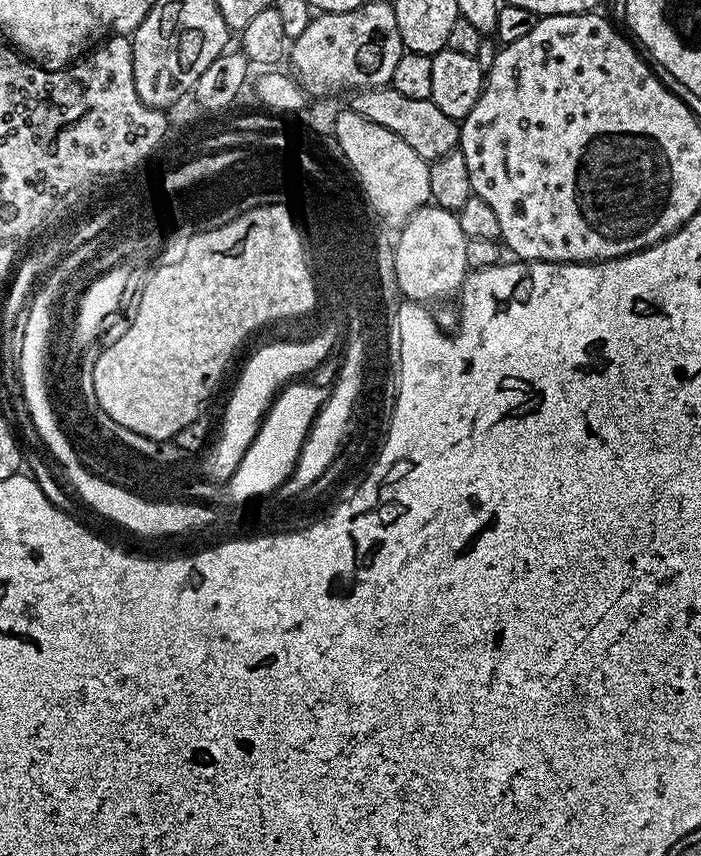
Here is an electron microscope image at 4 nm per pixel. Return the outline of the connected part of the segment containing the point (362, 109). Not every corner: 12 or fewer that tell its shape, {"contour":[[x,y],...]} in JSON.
{"contour":[[391,86],[351,93],[351,111],[394,130],[429,162],[457,151],[460,125]]}

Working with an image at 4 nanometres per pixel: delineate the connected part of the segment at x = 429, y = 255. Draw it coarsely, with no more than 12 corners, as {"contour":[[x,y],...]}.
{"contour":[[419,208],[399,229],[396,288],[455,297],[469,266],[455,212]]}

